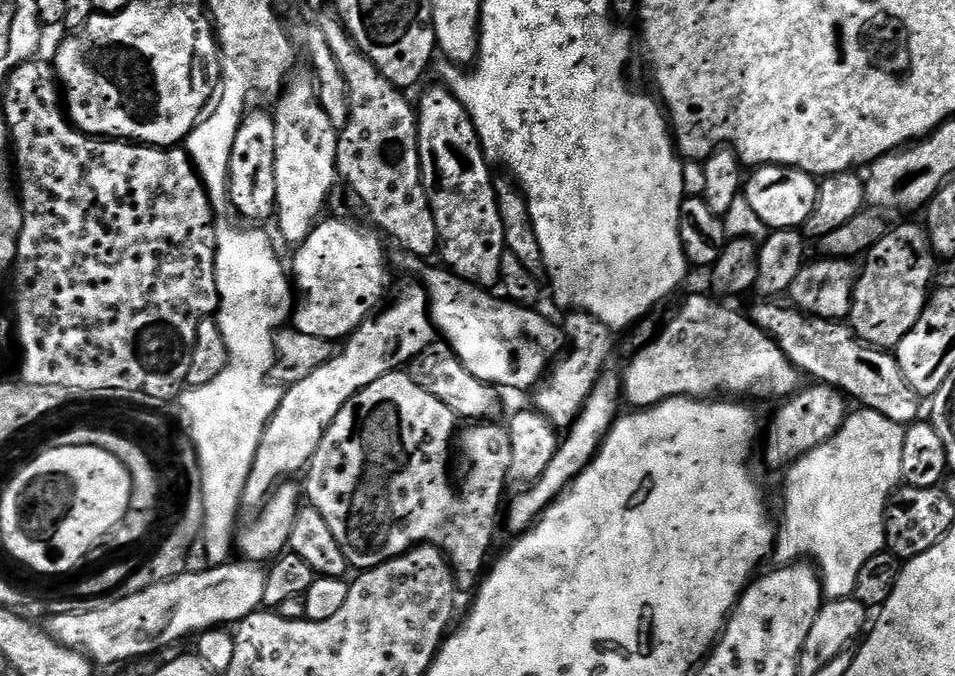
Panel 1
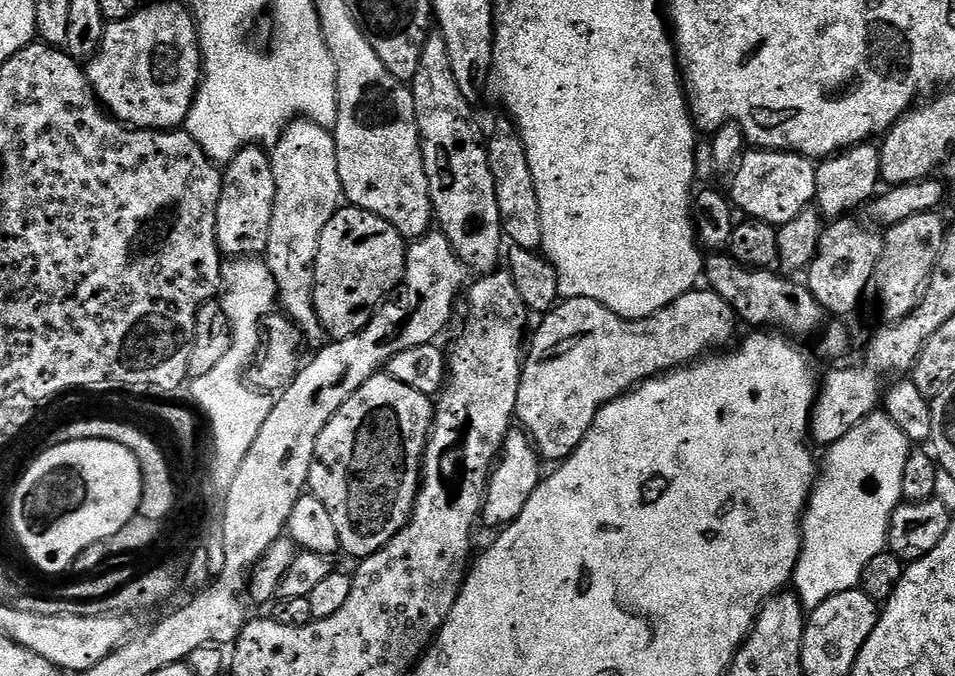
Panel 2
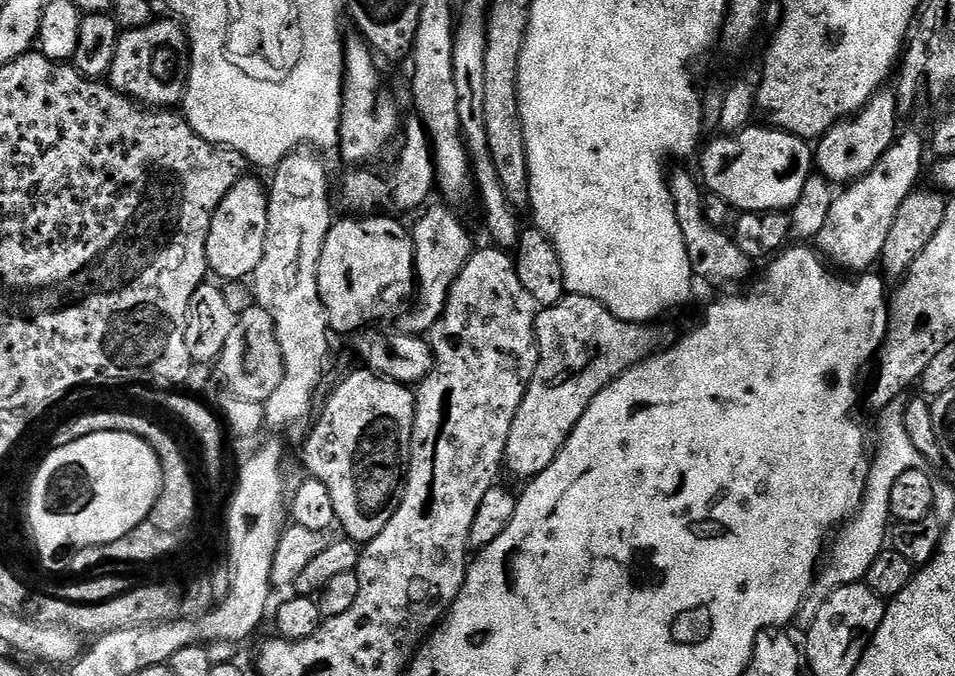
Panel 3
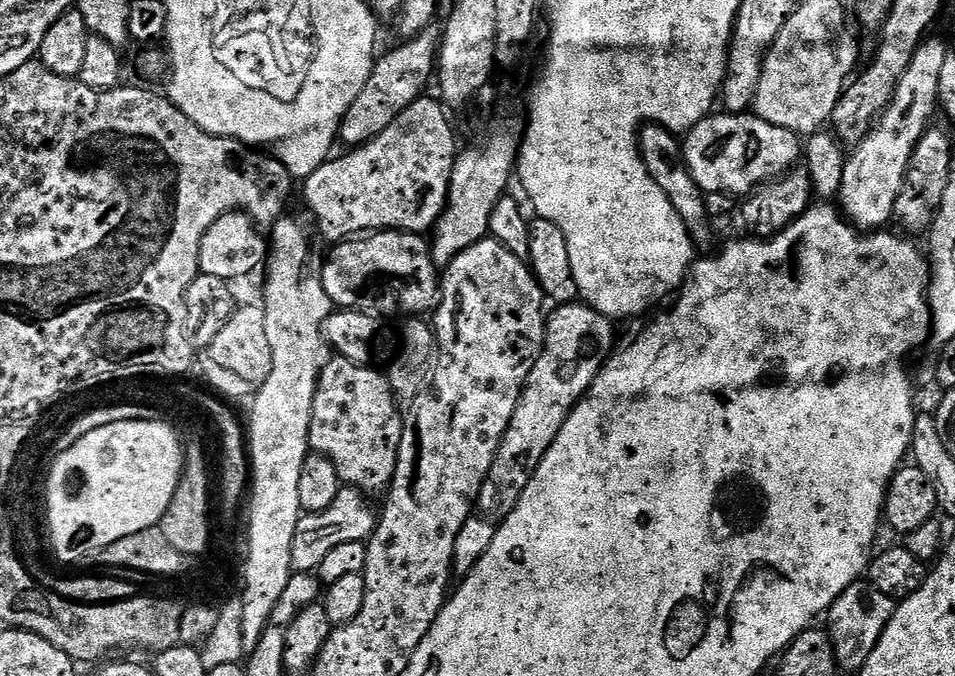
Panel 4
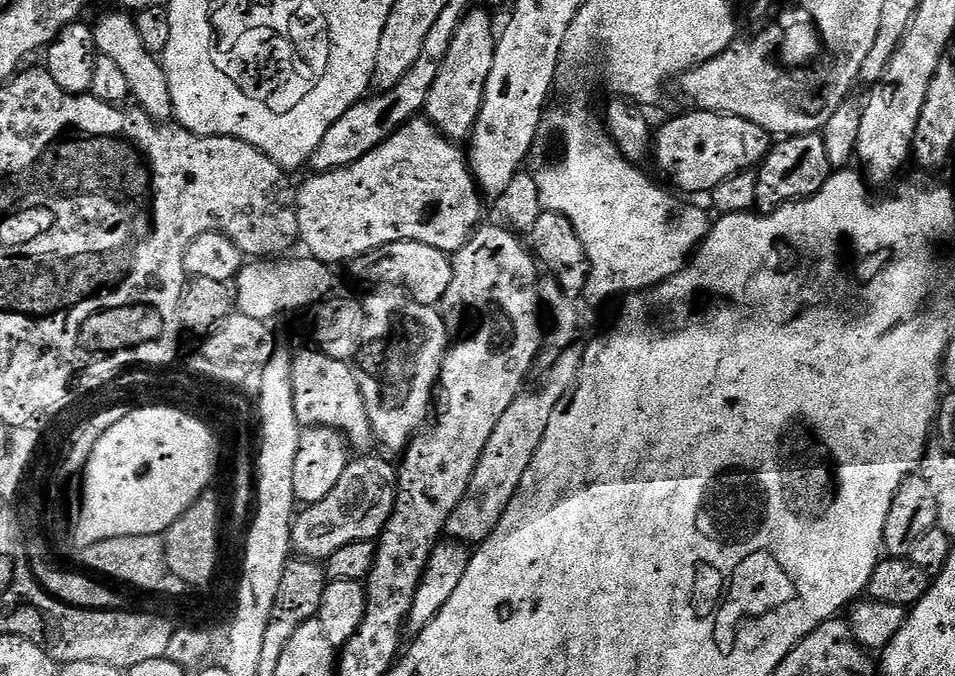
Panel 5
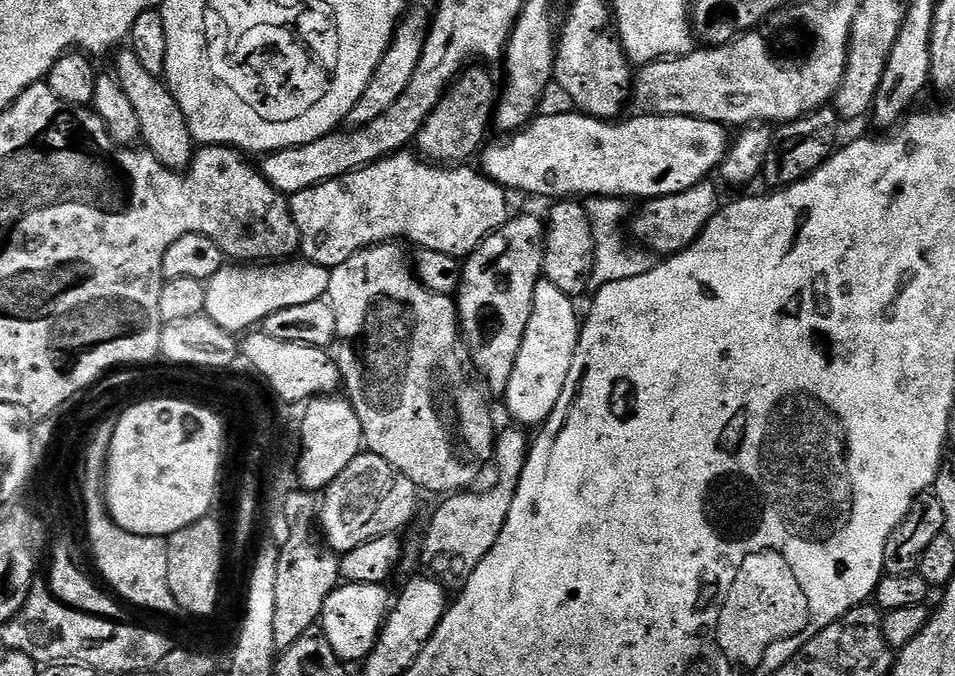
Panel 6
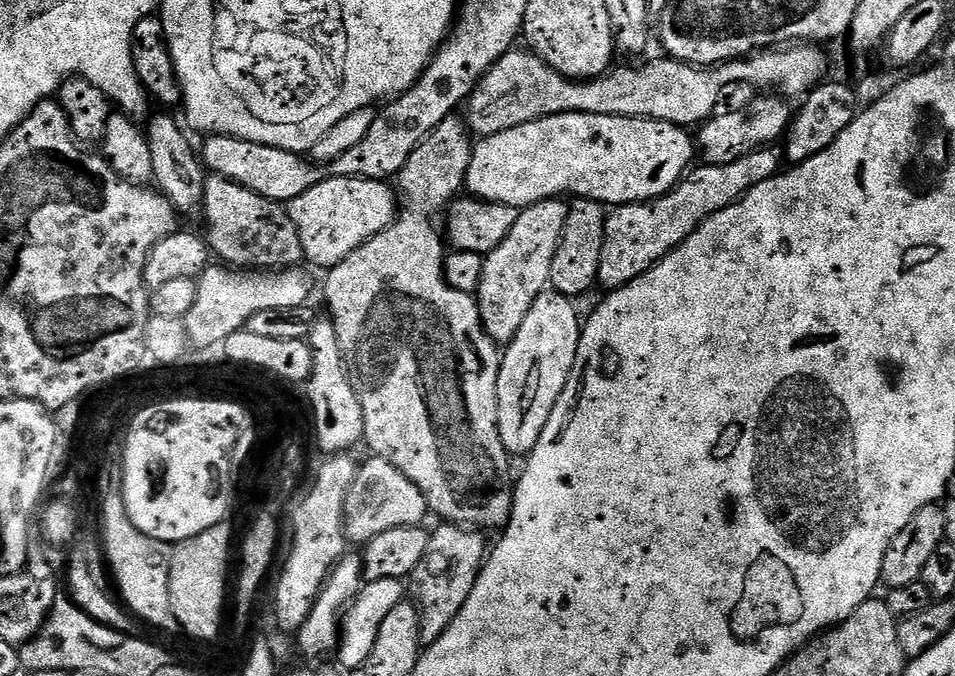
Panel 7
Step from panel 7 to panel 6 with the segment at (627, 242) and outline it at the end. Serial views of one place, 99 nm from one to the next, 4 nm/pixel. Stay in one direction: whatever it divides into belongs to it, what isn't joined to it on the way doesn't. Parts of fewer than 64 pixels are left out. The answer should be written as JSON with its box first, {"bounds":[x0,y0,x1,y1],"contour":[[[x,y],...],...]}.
{"bounds":[630,178,722,258],"contour":[[[705,178],[699,184],[690,186],[690,190],[682,190],[669,196],[657,196],[655,200],[647,201],[644,209],[637,216],[635,213],[631,217],[630,228],[632,224],[632,236],[636,239],[633,241],[637,245],[647,246],[653,253],[661,252],[659,255],[664,258],[689,248],[722,207],[720,192],[712,182],[711,179]]]}

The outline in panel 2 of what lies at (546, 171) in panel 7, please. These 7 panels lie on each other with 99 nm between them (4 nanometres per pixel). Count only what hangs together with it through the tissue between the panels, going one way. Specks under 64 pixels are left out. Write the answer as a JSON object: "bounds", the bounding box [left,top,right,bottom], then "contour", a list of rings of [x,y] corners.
{"bounds":[730,150,816,226],"contour":[[[748,150],[740,157],[732,176],[730,199],[735,207],[741,208],[748,218],[761,220],[777,226],[798,218],[804,208],[809,207],[816,198],[816,164],[809,157],[799,156],[796,152],[775,150]]]}

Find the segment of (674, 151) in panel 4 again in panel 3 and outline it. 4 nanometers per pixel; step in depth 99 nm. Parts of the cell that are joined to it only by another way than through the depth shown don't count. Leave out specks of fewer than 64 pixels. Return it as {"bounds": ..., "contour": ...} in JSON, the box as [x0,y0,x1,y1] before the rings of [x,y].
{"bounds":[667,168,754,288],"contour":[[[676,168],[667,173],[670,198],[674,202],[674,218],[682,229],[682,242],[686,242],[686,254],[690,258],[692,275],[697,281],[705,280],[716,288],[727,284],[740,284],[754,268],[754,261],[742,250],[738,250],[735,239],[724,228],[716,228],[704,213],[705,189],[695,175],[684,168]]]}

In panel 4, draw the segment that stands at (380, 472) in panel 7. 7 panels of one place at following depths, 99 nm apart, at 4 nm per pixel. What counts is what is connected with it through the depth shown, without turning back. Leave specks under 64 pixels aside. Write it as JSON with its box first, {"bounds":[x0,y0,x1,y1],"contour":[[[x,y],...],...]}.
{"bounds":[290,487,377,573],"contour":[[[341,487],[340,492],[321,512],[309,512],[301,515],[298,526],[294,530],[293,542],[290,546],[290,565],[293,573],[315,573],[316,567],[334,550],[334,546],[342,546],[342,542],[351,540],[367,541],[376,529],[377,513],[367,504],[365,493],[356,488]]]}

